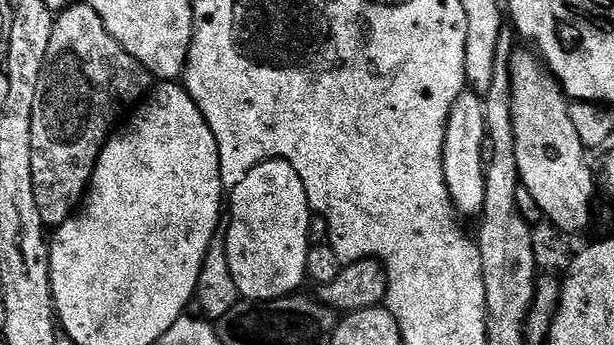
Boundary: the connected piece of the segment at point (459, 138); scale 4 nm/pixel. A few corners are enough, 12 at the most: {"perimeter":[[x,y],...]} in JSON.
{"perimeter":[[464,92],[447,117],[443,175],[460,215],[482,215],[487,121]]}

